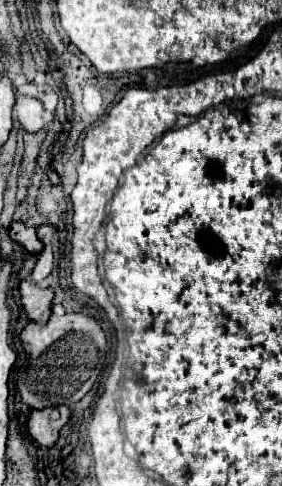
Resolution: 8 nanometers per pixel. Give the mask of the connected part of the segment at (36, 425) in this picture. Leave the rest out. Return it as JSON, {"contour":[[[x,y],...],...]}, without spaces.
{"contour":[[[63,405],[45,407],[39,411],[33,409],[27,419],[27,431],[41,447],[51,447],[57,441],[59,431],[69,421],[69,417],[71,417],[71,411],[69,407],[63,407]]]}

